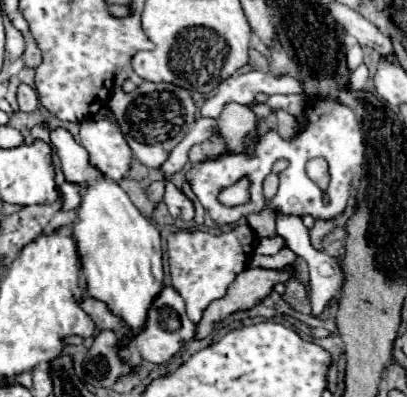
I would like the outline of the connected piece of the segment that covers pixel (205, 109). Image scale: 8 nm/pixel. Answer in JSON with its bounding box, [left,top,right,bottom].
[201,72,301,118]

